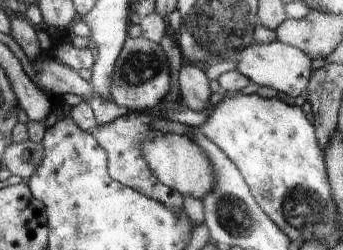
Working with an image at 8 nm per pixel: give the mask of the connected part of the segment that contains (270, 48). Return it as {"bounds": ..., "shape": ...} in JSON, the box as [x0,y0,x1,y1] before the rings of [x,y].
{"bounds":[236,39,312,97],"shape":[[[278,39],[272,42],[255,42],[243,48],[242,56],[236,61],[236,70],[253,83],[273,87],[291,97],[306,96],[308,81],[312,76],[312,61],[295,46],[284,44]]]}

